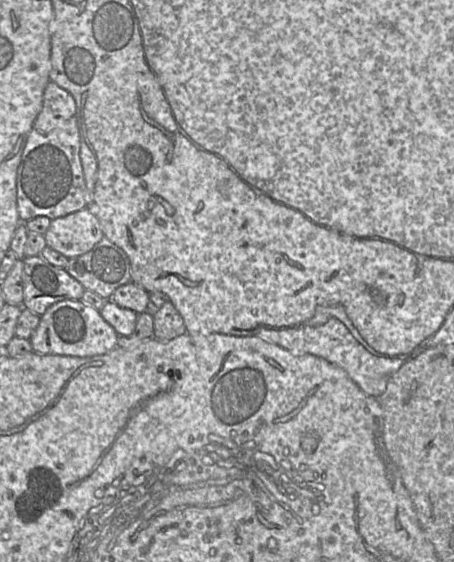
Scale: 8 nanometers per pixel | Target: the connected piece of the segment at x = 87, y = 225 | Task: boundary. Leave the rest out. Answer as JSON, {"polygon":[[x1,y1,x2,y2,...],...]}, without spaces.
{"polygon":[[84,208,51,220,43,236,46,246,72,258,90,251,104,233,97,217]]}

